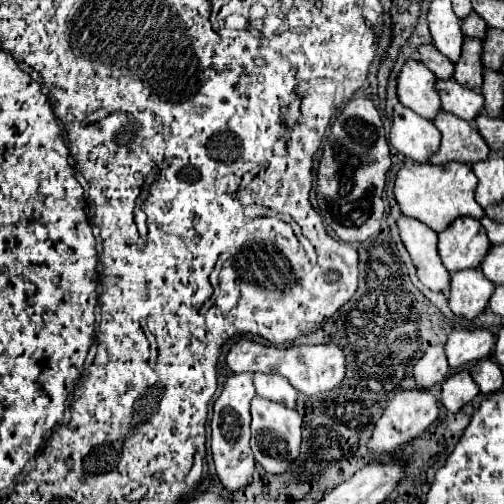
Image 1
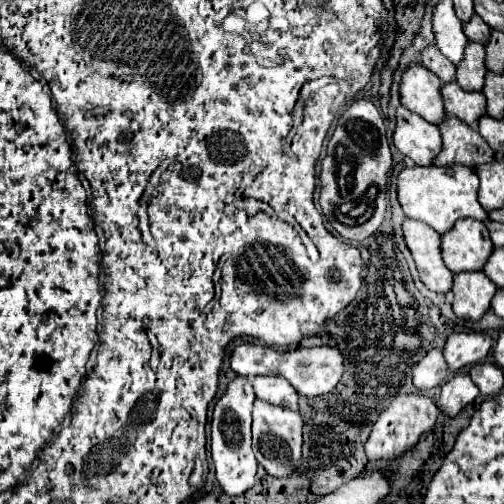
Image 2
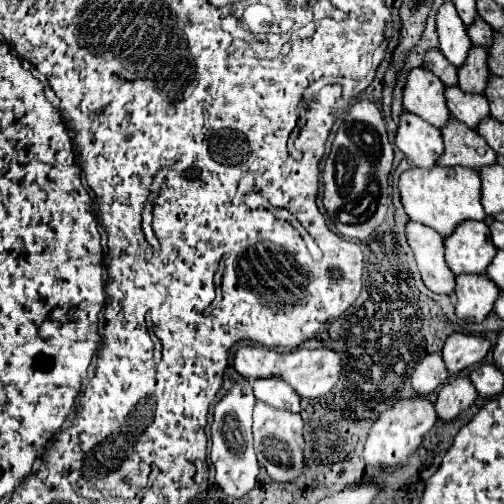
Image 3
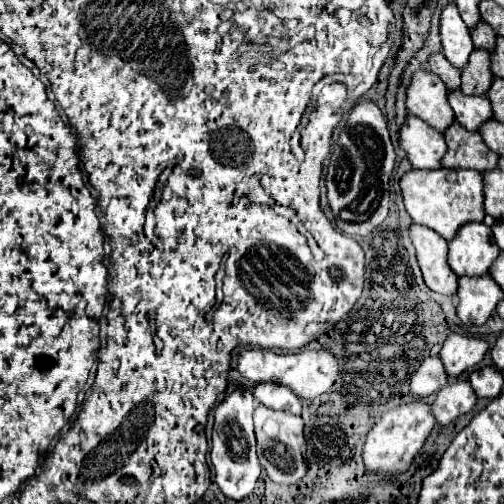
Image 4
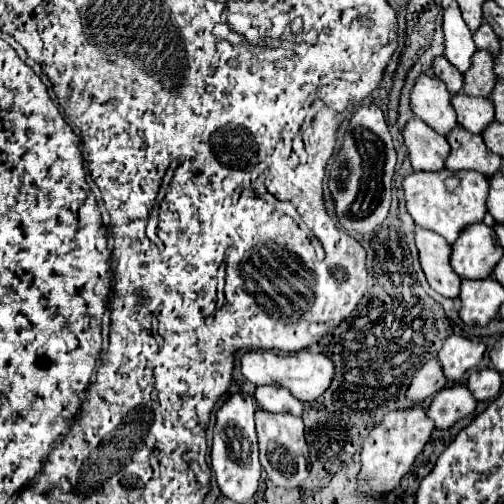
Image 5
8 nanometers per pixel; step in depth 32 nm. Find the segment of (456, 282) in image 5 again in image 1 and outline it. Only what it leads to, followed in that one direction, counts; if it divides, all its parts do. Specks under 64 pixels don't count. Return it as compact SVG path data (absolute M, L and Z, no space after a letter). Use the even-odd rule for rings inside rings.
M402 216L398 220L400 238L410 252L410 258L418 270L420 282L436 292L446 292L450 288L450 272L444 268L440 254L436 252L436 232L426 224Z

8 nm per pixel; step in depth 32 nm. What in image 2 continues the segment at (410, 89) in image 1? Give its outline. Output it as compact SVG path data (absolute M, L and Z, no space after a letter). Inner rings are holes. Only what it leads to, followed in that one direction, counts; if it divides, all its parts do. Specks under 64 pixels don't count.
M416 64L406 68L402 82L400 82L400 98L402 106L410 112L422 116L426 122L438 126L444 120L444 100L440 98L442 82L436 74L428 72L428 68Z

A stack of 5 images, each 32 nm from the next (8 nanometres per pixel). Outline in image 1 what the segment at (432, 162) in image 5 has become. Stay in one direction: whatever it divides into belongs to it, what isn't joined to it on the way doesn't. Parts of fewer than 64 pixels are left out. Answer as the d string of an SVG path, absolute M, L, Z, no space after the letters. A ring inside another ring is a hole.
M396 104L390 142L406 158L418 164L426 164L430 162L428 156L432 156L440 148L440 132L432 122L424 120L410 108Z

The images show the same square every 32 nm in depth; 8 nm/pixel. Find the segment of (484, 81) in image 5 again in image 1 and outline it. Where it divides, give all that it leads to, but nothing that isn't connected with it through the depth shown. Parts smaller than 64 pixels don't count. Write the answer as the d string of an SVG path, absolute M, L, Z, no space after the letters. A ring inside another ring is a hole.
M466 38L464 48L462 48L462 58L458 60L456 72L454 72L454 78L460 86L472 88L472 90L480 88L482 70L484 70L480 56L482 56L482 42L474 38Z

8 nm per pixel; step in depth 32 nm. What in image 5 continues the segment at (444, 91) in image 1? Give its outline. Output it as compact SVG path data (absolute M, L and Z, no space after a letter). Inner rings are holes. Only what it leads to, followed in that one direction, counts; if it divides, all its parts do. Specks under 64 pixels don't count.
M466 94L452 96L452 106L458 114L458 124L472 134L482 134L494 122L492 102L486 98L470 98Z

